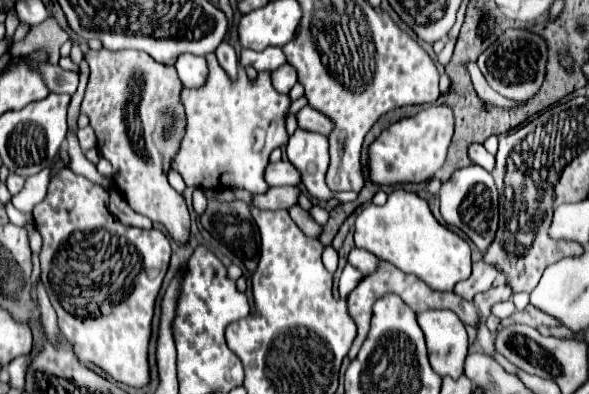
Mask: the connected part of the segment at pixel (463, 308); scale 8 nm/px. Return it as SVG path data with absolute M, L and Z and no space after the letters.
M378 262L378 268L376 268L372 274L364 276L362 282L360 282L360 284L350 292L350 296L348 296L348 310L350 310L350 316L354 318L356 326L358 326L358 336L356 336L356 340L354 340L354 344L352 344L350 352L348 352L348 358L350 358L350 360L356 358L360 346L362 346L366 334L368 334L368 328L370 328L368 322L370 322L370 312L372 312L374 300L378 300L378 296L384 296L386 292L394 292L394 294L398 294L400 298L404 298L404 302L406 302L414 312L424 312L424 310L452 310L452 312L458 314L458 318L460 318L464 324L470 324L470 326L476 326L476 324L478 324L478 310L474 308L472 302L460 298L460 296L454 294L454 292L436 292L436 290L430 290L430 288L428 288L422 280L418 280L416 276L406 274L406 272L398 270L396 266L392 266L392 264L388 264L388 262Z

